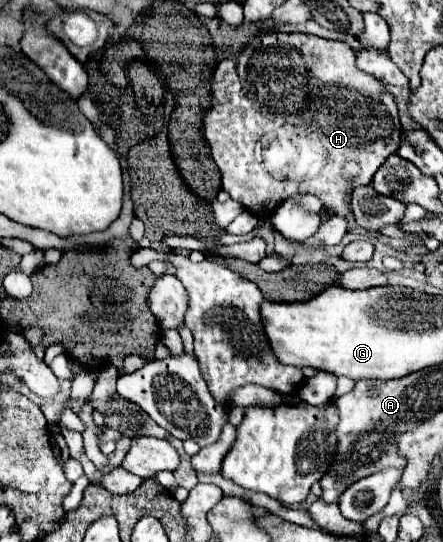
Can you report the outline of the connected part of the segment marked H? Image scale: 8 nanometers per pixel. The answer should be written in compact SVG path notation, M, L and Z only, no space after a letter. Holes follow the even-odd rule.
M263 33L261 37L255 37L243 55L239 57L231 57L231 59L223 59L219 61L213 79L211 79L211 109L203 115L203 129L205 129L205 137L211 145L211 153L213 159L223 175L223 189L231 195L231 199L243 203L247 209L251 209L257 215L267 217L271 211L275 211L275 207L289 199L295 193L313 193L317 195L325 207L331 207L339 217L345 217L349 225L355 223L353 215L351 215L351 205L347 201L347 197L351 195L353 187L359 185L369 185L375 171L385 163L385 159L393 153L397 153L399 143L401 143L401 123L399 123L399 115L397 115L397 105L395 105L395 97L391 95L391 91L387 91L383 87L381 81L377 81L375 77L363 73L361 69L357 69L355 65L355 53L353 49L343 43L343 41L329 41L329 39L321 39L317 35L303 35L303 33ZM347 161L357 161L361 171L355 179L347 181L341 177L341 169Z

